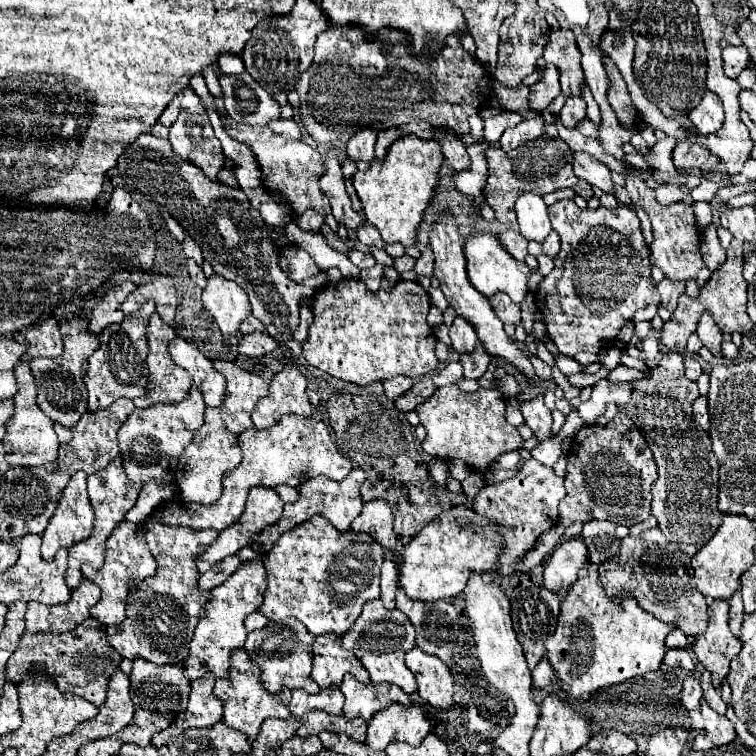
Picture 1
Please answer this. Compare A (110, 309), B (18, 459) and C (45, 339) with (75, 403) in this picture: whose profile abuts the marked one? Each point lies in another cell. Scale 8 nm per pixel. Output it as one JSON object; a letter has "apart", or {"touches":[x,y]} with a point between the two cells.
{"A":{"touches":[88,328]},"B":{"touches":[36,395]},"C":{"touches":[56,356]}}

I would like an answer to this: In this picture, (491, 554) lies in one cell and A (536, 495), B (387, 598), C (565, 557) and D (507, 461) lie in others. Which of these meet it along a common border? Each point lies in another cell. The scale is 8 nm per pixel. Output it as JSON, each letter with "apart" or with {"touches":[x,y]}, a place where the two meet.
{"A":{"touches":[495,526]},"B":{"touches":[396,571]},"C":"apart","D":"apart"}

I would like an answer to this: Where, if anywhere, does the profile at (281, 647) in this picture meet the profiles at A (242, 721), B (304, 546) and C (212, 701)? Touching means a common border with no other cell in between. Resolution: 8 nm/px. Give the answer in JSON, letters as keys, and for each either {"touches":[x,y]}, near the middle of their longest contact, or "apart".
{"A":{"touches":[259,675]},"B":{"touches":[305,628]},"C":"apart"}

